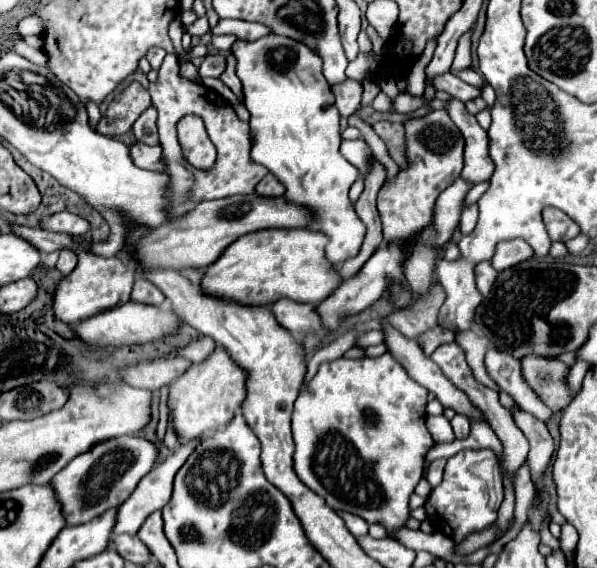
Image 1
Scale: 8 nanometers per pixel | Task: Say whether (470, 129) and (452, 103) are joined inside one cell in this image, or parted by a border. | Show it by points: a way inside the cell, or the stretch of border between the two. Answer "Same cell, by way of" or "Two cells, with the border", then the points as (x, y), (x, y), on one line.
Same cell, by way of (459, 118)

